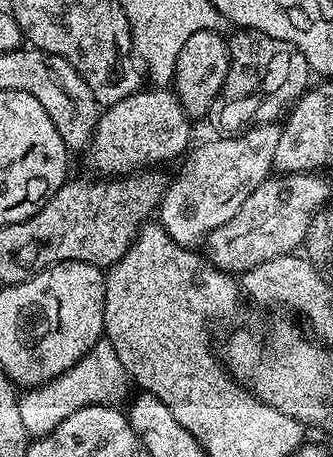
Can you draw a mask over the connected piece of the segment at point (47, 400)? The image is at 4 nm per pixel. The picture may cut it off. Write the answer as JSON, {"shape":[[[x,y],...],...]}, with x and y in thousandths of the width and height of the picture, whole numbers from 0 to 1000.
{"shape":[[[234,794],[204,816],[186,816],[168,834],[153,834],[144,842],[90,849],[78,858],[87,862],[78,869],[72,862],[60,871],[69,934],[87,945],[90,958],[108,961],[153,947],[165,932],[189,926],[189,917],[201,917],[201,908],[213,908],[249,891],[324,886],[345,880],[348,869],[375,851],[381,818],[372,803],[357,796],[342,796],[336,805],[309,810],[303,825],[279,825],[276,812],[255,801],[255,794]]]}

